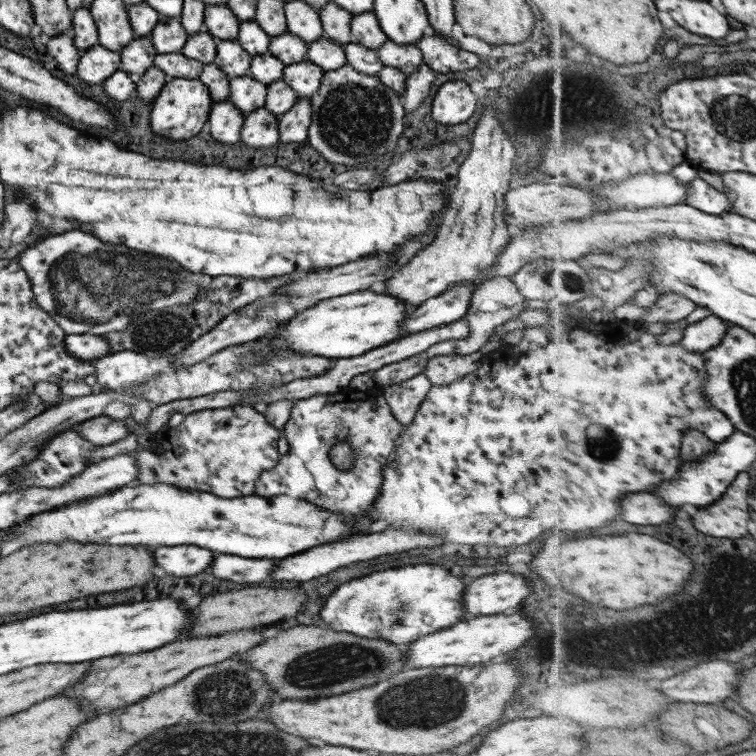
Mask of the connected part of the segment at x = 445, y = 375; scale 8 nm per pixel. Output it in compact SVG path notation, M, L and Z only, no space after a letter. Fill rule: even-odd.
M480 351L471 354L446 354L427 357L425 369L421 374L429 380L431 385L451 384L465 374L473 372L479 365L483 355Z

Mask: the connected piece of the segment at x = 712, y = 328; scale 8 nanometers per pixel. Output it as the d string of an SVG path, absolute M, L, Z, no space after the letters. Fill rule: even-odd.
M713 314L689 324L680 341L689 352L707 352L723 341L729 322Z

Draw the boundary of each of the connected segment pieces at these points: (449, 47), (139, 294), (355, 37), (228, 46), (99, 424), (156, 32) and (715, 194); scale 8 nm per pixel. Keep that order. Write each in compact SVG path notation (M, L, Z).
M435 32L425 34L415 45L422 54L422 64L435 73L451 74L480 65L477 55L461 50L455 39L443 38Z
M77 230L55 234L21 249L15 256L19 268L27 274L34 300L45 310L57 326L69 334L102 335L111 331L122 331L131 317L137 313L156 311L165 307L191 303L197 297L199 287L207 287L211 276L193 274L181 268L177 262L151 256L125 246L109 246L95 236Z
M373 11L351 16L350 42L376 50L387 39Z
M216 40L214 63L229 80L246 76L252 57L237 44L237 40Z
M105 415L87 418L77 423L75 429L83 439L99 446L113 444L130 432L123 420L113 420Z
M159 17L149 34L156 54L179 53L185 44L187 32L181 26L181 18Z
M695 177L689 183L689 191L687 191L687 199L685 203L708 212L708 214L724 214L725 211L733 212L733 206L729 202L729 198L722 191L713 188L711 184L707 184L705 180Z

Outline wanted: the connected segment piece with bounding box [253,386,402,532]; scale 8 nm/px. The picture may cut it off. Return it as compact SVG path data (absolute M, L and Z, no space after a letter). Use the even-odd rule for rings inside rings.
M347 386L333 393L291 401L293 401L293 406L289 408L289 420L285 421L281 429L283 438L287 442L287 452L279 456L273 468L261 471L255 479L253 495L265 496L265 498L267 496L289 496L297 500L305 500L305 502L315 504L321 510L329 510L343 518L355 520L353 526L357 528L357 532L367 532L367 528L371 526L371 520L367 520L367 514L381 492L382 466L387 464L394 450L393 440L400 436L402 424L393 418L380 389L359 391ZM337 439L345 439L347 447L355 451L353 466L346 470L335 468L329 462L329 449Z

